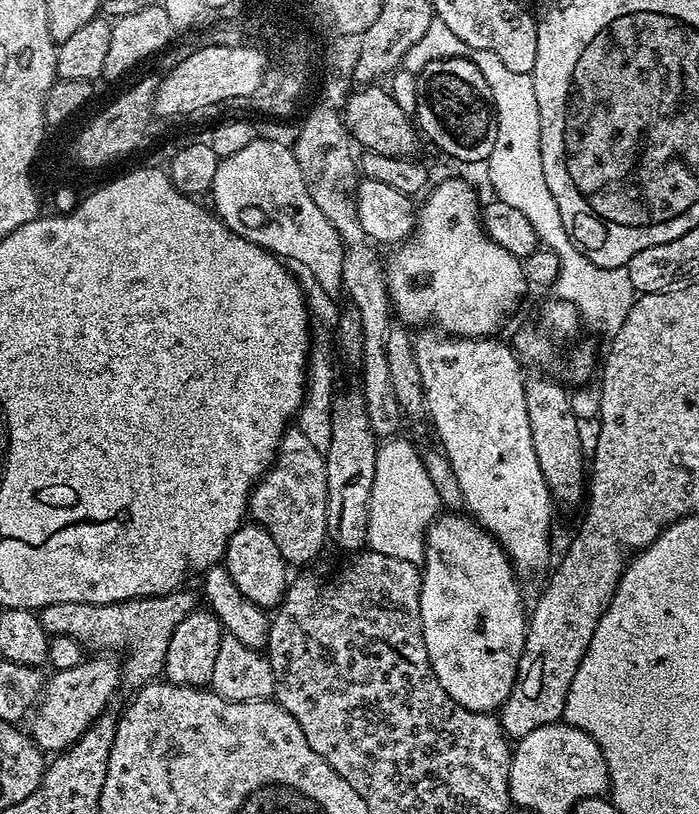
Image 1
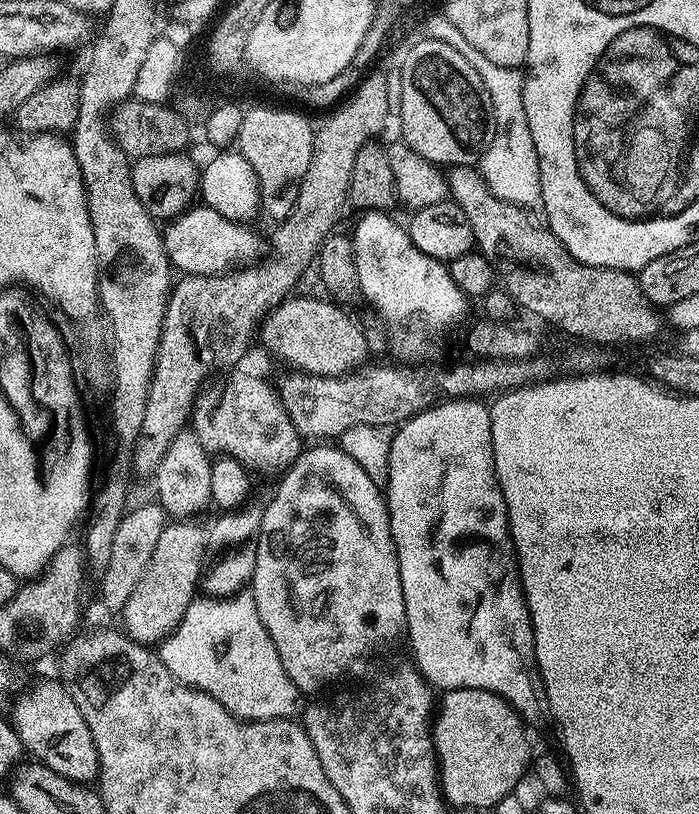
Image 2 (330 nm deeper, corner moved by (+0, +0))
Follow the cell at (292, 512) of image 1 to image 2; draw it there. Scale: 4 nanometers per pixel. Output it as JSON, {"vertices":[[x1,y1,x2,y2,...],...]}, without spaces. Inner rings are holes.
{"vertices":[[236,370,219,392,212,388,195,399,191,411,190,428,198,434,198,442,210,454,225,454,255,470,259,464,291,465,300,457,302,437,299,430,290,422,290,414,282,406,279,393,256,376]]}

